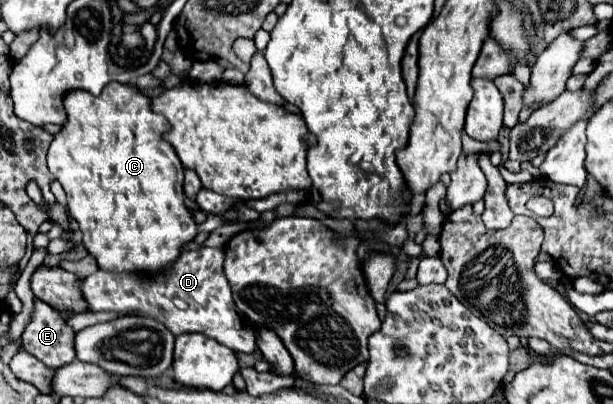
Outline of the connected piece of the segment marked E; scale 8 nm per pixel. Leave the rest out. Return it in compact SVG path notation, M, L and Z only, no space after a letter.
M34 300L34 312L22 332L22 348L44 362L48 368L60 368L76 358L74 330L44 300Z

